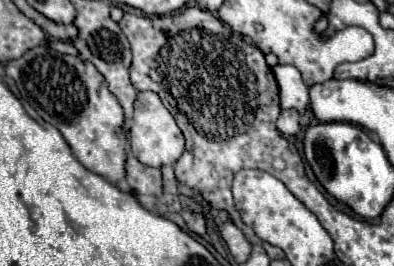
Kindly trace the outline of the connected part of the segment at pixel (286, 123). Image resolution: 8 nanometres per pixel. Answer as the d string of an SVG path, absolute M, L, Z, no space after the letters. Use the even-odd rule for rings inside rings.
M282 110L280 116L278 116L276 126L284 136L292 136L300 128L300 114L296 110Z

